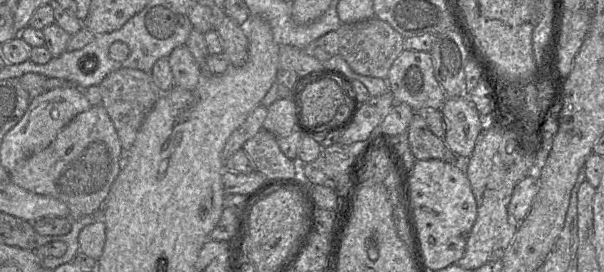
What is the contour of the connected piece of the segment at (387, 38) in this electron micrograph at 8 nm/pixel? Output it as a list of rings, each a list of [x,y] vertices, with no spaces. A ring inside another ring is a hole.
[[[376,16],[356,23],[342,24],[337,33],[339,54],[355,73],[363,76],[386,79],[393,62],[404,50],[402,35]]]

